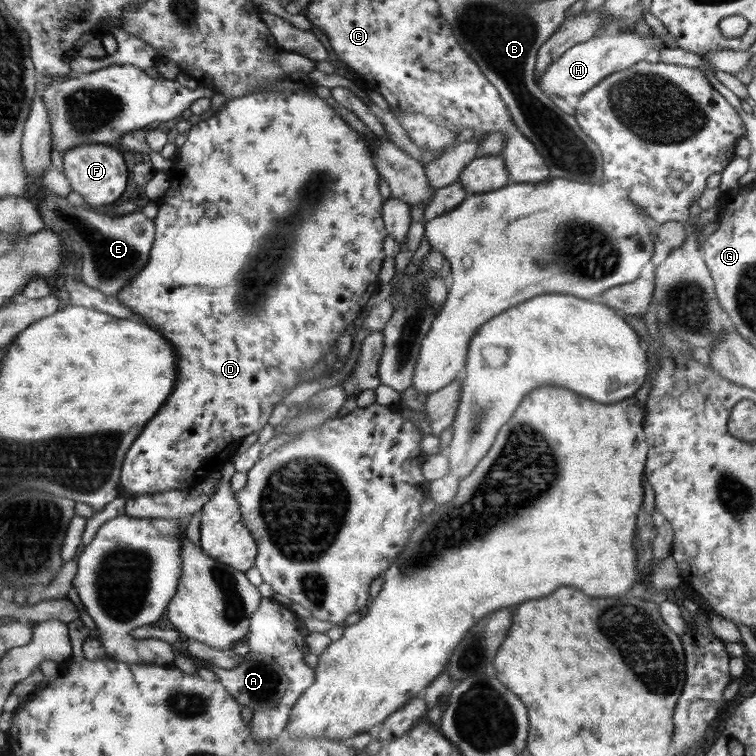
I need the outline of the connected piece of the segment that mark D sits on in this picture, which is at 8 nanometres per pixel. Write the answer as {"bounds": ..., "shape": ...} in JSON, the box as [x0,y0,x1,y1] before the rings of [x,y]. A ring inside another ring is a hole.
{"bounds":[116,84,389,499],"shape":[[[313,84],[308,87],[307,92],[301,89],[290,91],[289,94],[283,91],[264,91],[229,99],[218,112],[212,114],[211,118],[208,118],[206,121],[202,120],[202,122],[193,126],[190,132],[187,133],[186,142],[178,148],[177,155],[173,159],[173,165],[166,172],[170,179],[170,188],[166,191],[166,194],[157,201],[157,216],[153,219],[155,224],[155,241],[149,252],[147,265],[144,267],[144,270],[138,274],[138,277],[130,279],[129,283],[121,288],[122,292],[118,292],[116,296],[120,304],[131,308],[132,312],[135,312],[137,316],[141,316],[141,318],[145,320],[144,323],[146,325],[154,329],[154,332],[158,332],[160,336],[163,336],[170,342],[170,344],[176,348],[175,351],[176,354],[178,354],[178,378],[176,378],[176,382],[174,382],[174,390],[170,392],[170,398],[168,398],[166,404],[160,408],[160,412],[156,412],[156,416],[144,425],[142,432],[134,439],[134,442],[130,445],[125,459],[123,460],[119,483],[121,496],[128,499],[142,495],[158,494],[168,490],[188,489],[204,481],[206,476],[222,472],[223,466],[230,462],[232,453],[254,438],[268,424],[268,418],[270,418],[274,406],[280,402],[287,401],[287,396],[291,390],[302,382],[299,376],[301,376],[303,372],[310,370],[319,361],[319,358],[322,358],[331,348],[335,348],[340,335],[354,323],[363,312],[368,299],[379,290],[380,283],[378,277],[381,270],[380,267],[385,258],[382,244],[384,238],[389,234],[385,229],[382,214],[382,207],[385,199],[380,195],[380,191],[378,191],[378,182],[380,182],[381,176],[375,167],[373,154],[367,141],[364,135],[353,130],[334,108],[330,107],[328,103],[316,95]],[[274,238],[286,240],[286,246],[264,246],[264,244],[268,244],[268,242],[274,240]],[[226,286],[228,286],[228,292],[206,292],[206,290],[226,288]]]}

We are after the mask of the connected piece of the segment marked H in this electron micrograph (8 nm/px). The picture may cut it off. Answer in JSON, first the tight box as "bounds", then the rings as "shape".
{"bounds":[536,31,665,102],"shape":[[[607,31],[565,50],[564,55],[554,61],[536,82],[544,94],[551,99],[560,96],[569,102],[574,102],[609,74],[620,72],[631,68],[640,61],[645,61],[650,52],[653,50],[656,52],[665,45],[657,35],[652,38],[644,38],[644,36],[636,36],[629,31]]]}

